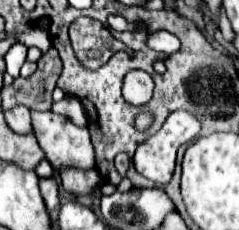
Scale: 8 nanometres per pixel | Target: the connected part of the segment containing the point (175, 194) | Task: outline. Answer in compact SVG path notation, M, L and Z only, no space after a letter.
M179 167L173 173L173 179L165 185L165 191L169 193L169 197L173 199L173 203L177 205L177 211L183 209L183 199L181 199L181 191L179 191Z

